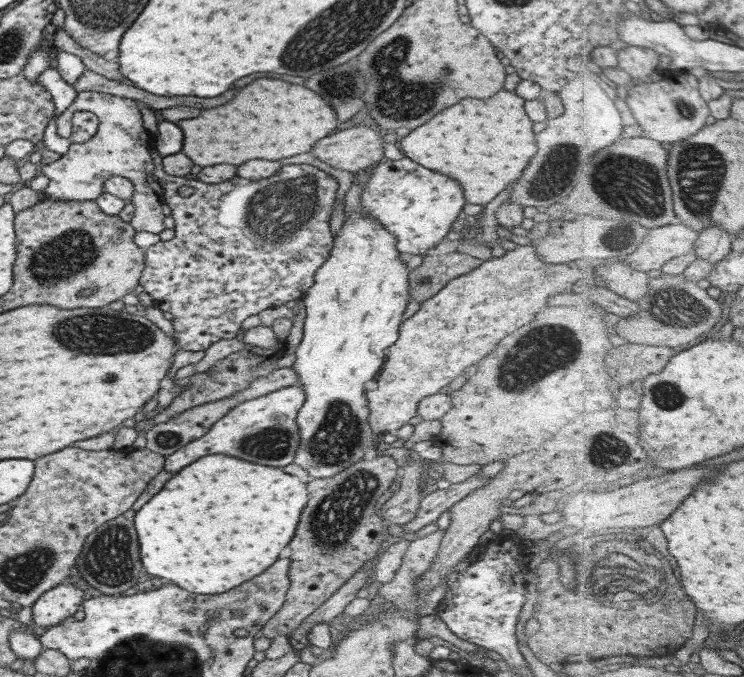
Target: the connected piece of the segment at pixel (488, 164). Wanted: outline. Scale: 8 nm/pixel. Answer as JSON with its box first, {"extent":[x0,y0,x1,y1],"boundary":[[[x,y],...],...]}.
{"extent":[399,90,535,205],"boundary":[[[505,90],[487,100],[459,100],[409,132],[399,144],[404,157],[461,182],[465,202],[480,205],[491,202],[509,182],[515,182],[535,154],[535,134],[523,112],[523,100]]]}

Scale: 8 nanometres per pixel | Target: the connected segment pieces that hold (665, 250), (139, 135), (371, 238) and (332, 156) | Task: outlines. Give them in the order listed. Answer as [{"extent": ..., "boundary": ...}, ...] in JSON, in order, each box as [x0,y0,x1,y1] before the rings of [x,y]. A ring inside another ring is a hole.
[{"extent":[623,222,699,272],"boundary":[[[682,222],[651,228],[639,248],[627,254],[623,263],[641,272],[659,270],[671,258],[695,253],[699,236],[699,231],[692,230],[691,226]]]},{"extent":[39,91,164,235],"boundary":[[[82,91],[76,93],[73,103],[57,118],[56,130],[59,137],[69,138],[71,118],[77,110],[88,110],[99,120],[97,131],[87,141],[71,143],[66,154],[58,160],[39,166],[39,172],[48,178],[44,195],[49,200],[95,200],[103,190],[103,182],[113,176],[121,176],[131,181],[133,194],[129,203],[133,204],[133,216],[128,223],[135,232],[143,231],[159,235],[164,230],[161,213],[162,188],[153,175],[149,146],[152,136],[143,128],[141,112],[137,102],[111,94]]]},{"extent":[290,207,407,479],"boundary":[[[357,207],[343,222],[332,238],[327,260],[315,270],[313,284],[301,298],[305,315],[302,320],[302,337],[294,351],[295,362],[290,367],[305,394],[305,400],[297,411],[295,424],[299,428],[299,444],[295,451],[295,464],[299,464],[311,479],[327,479],[343,468],[359,462],[365,456],[365,448],[377,441],[367,424],[367,398],[363,384],[374,379],[385,358],[385,350],[397,340],[401,316],[407,304],[406,264],[398,260],[395,236],[391,236],[371,216],[363,216]]]},{"extent":[311,126,384,175],"boundary":[[[355,126],[331,133],[319,140],[311,154],[330,167],[354,175],[359,169],[374,166],[384,160],[383,137],[367,126]]]}]

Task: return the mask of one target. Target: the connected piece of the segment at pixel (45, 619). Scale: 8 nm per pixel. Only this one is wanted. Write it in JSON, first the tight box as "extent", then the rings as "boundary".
{"extent":[30,585,82,632],"boundary":[[[72,585],[55,586],[41,594],[30,607],[31,627],[39,632],[63,622],[79,610],[82,592]]]}

